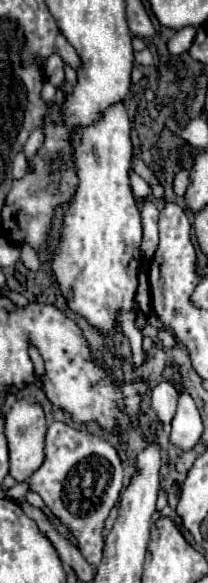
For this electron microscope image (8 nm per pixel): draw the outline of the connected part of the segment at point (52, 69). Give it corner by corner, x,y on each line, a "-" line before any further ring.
52,54
46,60
46,68
44,68
44,76
50,84
60,86
64,82
64,60
58,54

